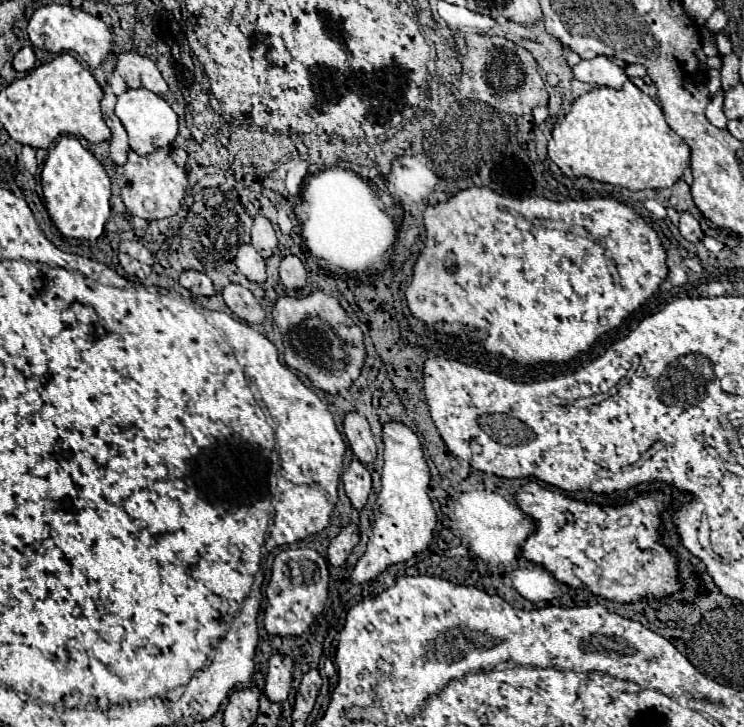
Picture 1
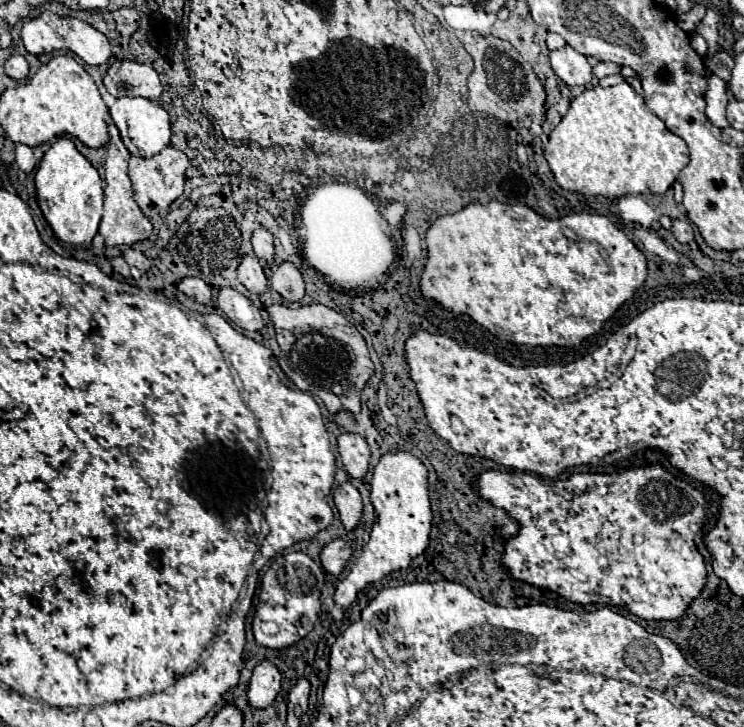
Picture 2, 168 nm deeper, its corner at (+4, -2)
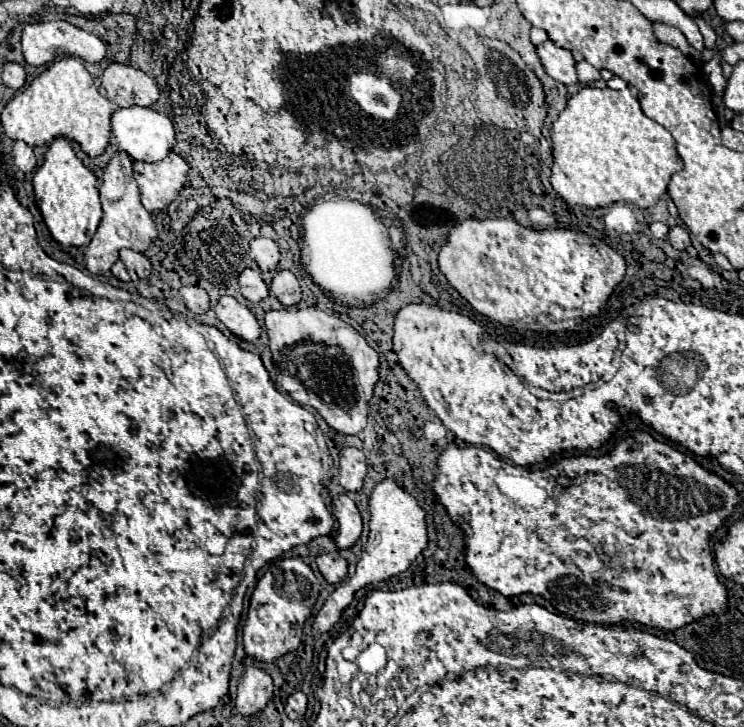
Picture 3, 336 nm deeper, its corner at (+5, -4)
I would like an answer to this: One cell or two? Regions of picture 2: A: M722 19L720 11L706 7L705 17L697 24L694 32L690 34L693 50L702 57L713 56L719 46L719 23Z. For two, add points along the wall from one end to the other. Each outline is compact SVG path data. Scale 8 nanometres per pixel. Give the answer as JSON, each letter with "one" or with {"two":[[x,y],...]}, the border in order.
{"A":{"two":[[694,31],[706,42],[706,56]]}}

